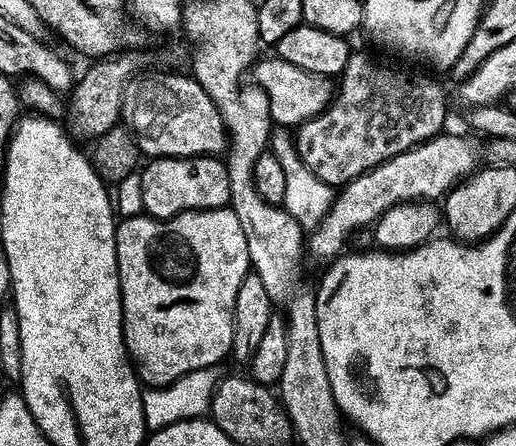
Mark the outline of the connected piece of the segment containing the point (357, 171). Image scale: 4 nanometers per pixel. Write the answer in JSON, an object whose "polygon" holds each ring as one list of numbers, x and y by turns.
{"polygon":[[356,51,339,78,338,85,340,90,329,108,300,126,294,137,302,163,324,184,346,186,362,175,390,163,390,159,398,159,398,155,406,155,445,132,444,116,448,113,448,105,444,102,444,89,436,81,412,81,410,74,387,69,374,58]]}

